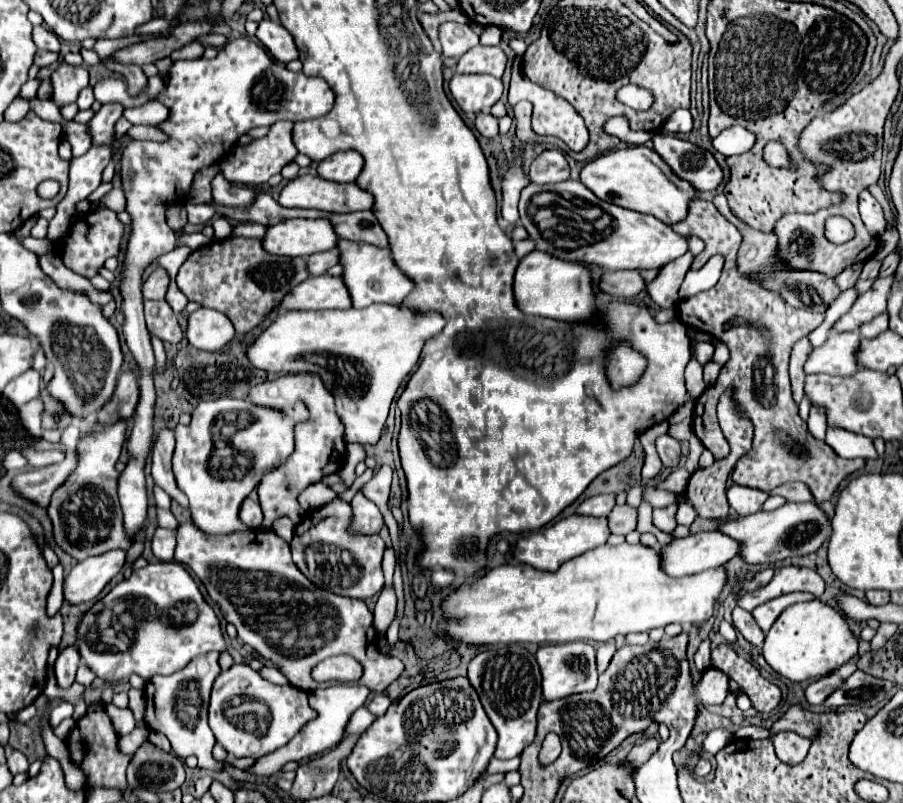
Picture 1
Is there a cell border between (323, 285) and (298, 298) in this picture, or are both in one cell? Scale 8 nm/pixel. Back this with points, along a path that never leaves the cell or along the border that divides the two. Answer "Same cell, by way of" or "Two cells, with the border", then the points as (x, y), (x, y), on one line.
Same cell, by way of (313, 291)

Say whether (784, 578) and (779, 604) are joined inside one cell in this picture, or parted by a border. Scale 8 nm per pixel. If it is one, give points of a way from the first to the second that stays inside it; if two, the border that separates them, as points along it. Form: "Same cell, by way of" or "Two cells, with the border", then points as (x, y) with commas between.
Two cells, with the border (752, 613), (754, 608), (792, 592), (809, 592), (815, 596), (815, 599)

